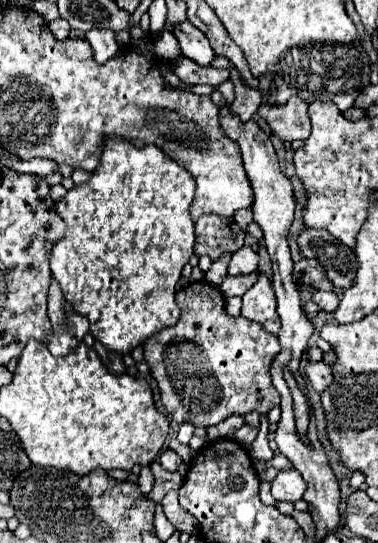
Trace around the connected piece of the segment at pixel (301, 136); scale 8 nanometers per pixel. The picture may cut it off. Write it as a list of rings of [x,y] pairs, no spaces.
[[[269,76],[259,78],[259,90],[263,94],[263,104],[259,108],[259,114],[267,120],[273,134],[281,136],[287,142],[293,140],[307,140],[311,134],[311,120],[307,114],[307,100],[301,100],[293,96],[285,106],[269,106],[267,92],[269,92]]]

